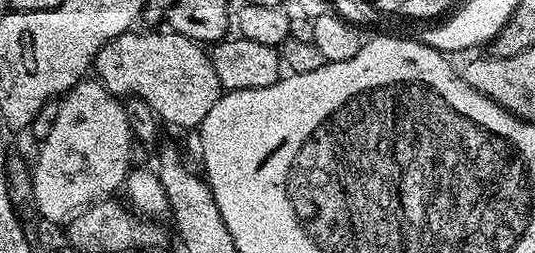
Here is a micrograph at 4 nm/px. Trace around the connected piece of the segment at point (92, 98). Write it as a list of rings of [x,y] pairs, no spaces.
[[[82,79],[74,89],[64,94],[57,109],[55,123],[47,130],[45,143],[41,143],[39,147],[44,157],[41,158],[41,167],[38,170],[37,197],[45,213],[57,220],[73,216],[86,202],[112,198],[116,194],[113,192],[126,184],[126,178],[134,164],[135,136],[124,104],[99,80],[89,80]]]

